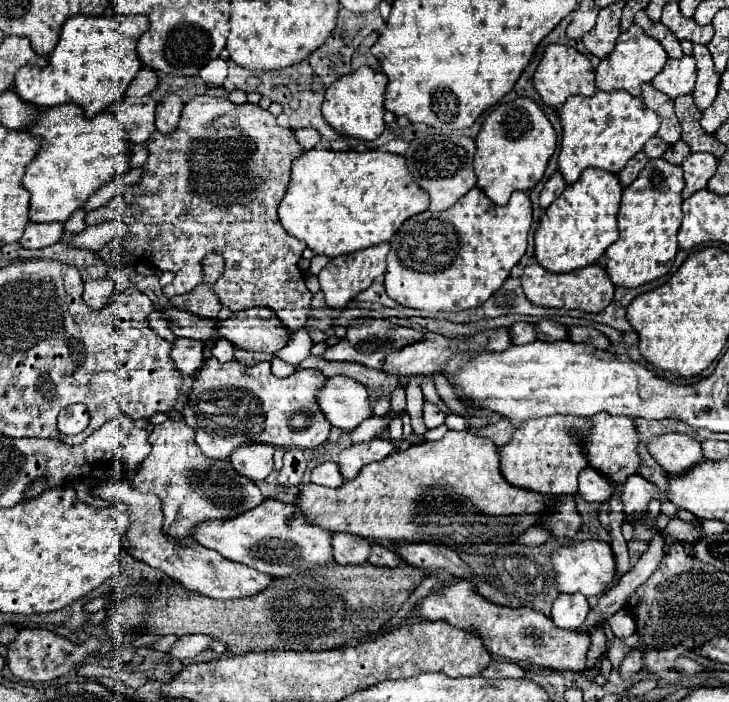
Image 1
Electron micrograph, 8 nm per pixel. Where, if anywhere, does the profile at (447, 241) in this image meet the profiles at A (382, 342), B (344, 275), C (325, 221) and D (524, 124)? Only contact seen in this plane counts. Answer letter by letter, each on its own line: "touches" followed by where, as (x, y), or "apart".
A: apart
B: touches (386, 259)
C: touches (406, 220)
D: touches (493, 201)

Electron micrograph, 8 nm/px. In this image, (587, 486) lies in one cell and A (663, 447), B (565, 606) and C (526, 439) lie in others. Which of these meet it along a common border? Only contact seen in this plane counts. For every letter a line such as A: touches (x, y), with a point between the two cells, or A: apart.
A: apart
B: apart
C: touches (577, 479)

